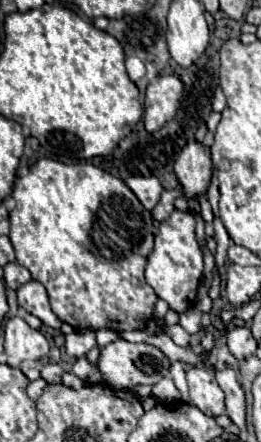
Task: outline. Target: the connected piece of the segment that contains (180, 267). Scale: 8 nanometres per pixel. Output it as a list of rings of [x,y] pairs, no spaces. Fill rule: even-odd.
[[[174,209],[172,215],[160,223],[158,235],[154,237],[154,251],[150,253],[146,265],[146,283],[156,291],[160,299],[170,305],[170,309],[178,313],[184,313],[194,305],[202,279],[202,251],[194,235],[194,225],[196,221],[192,213]]]

